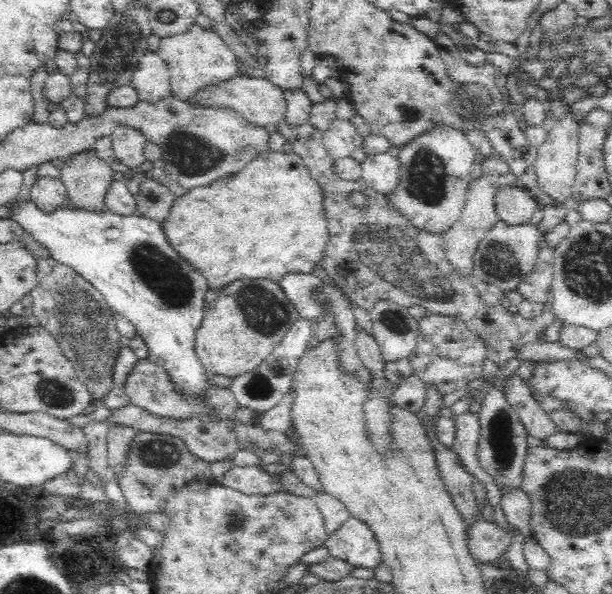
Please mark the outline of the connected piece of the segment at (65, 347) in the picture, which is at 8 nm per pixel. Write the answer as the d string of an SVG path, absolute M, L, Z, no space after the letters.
M29 235L23 239L36 254L39 265L39 286L31 291L31 308L38 323L46 328L62 348L62 353L75 367L78 380L90 393L91 408L103 405L104 397L115 386L113 371L122 347L120 331L114 322L114 311L105 297L77 271L59 264Z

